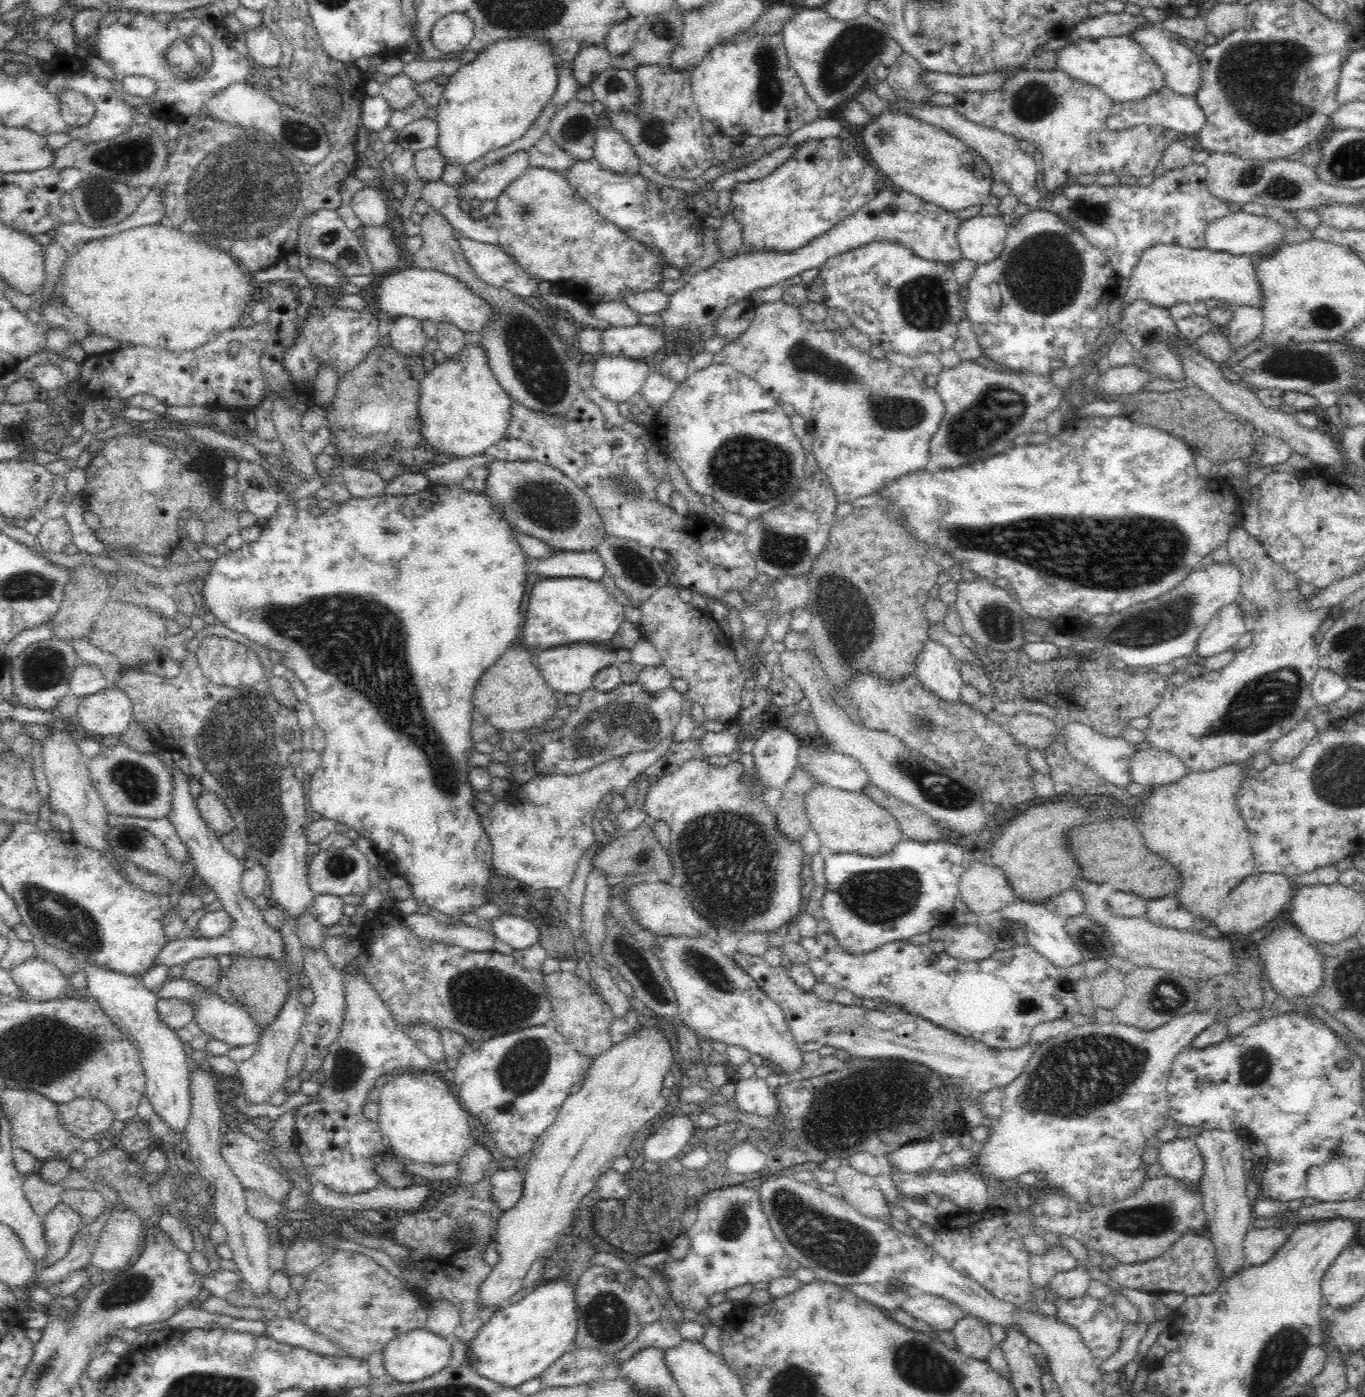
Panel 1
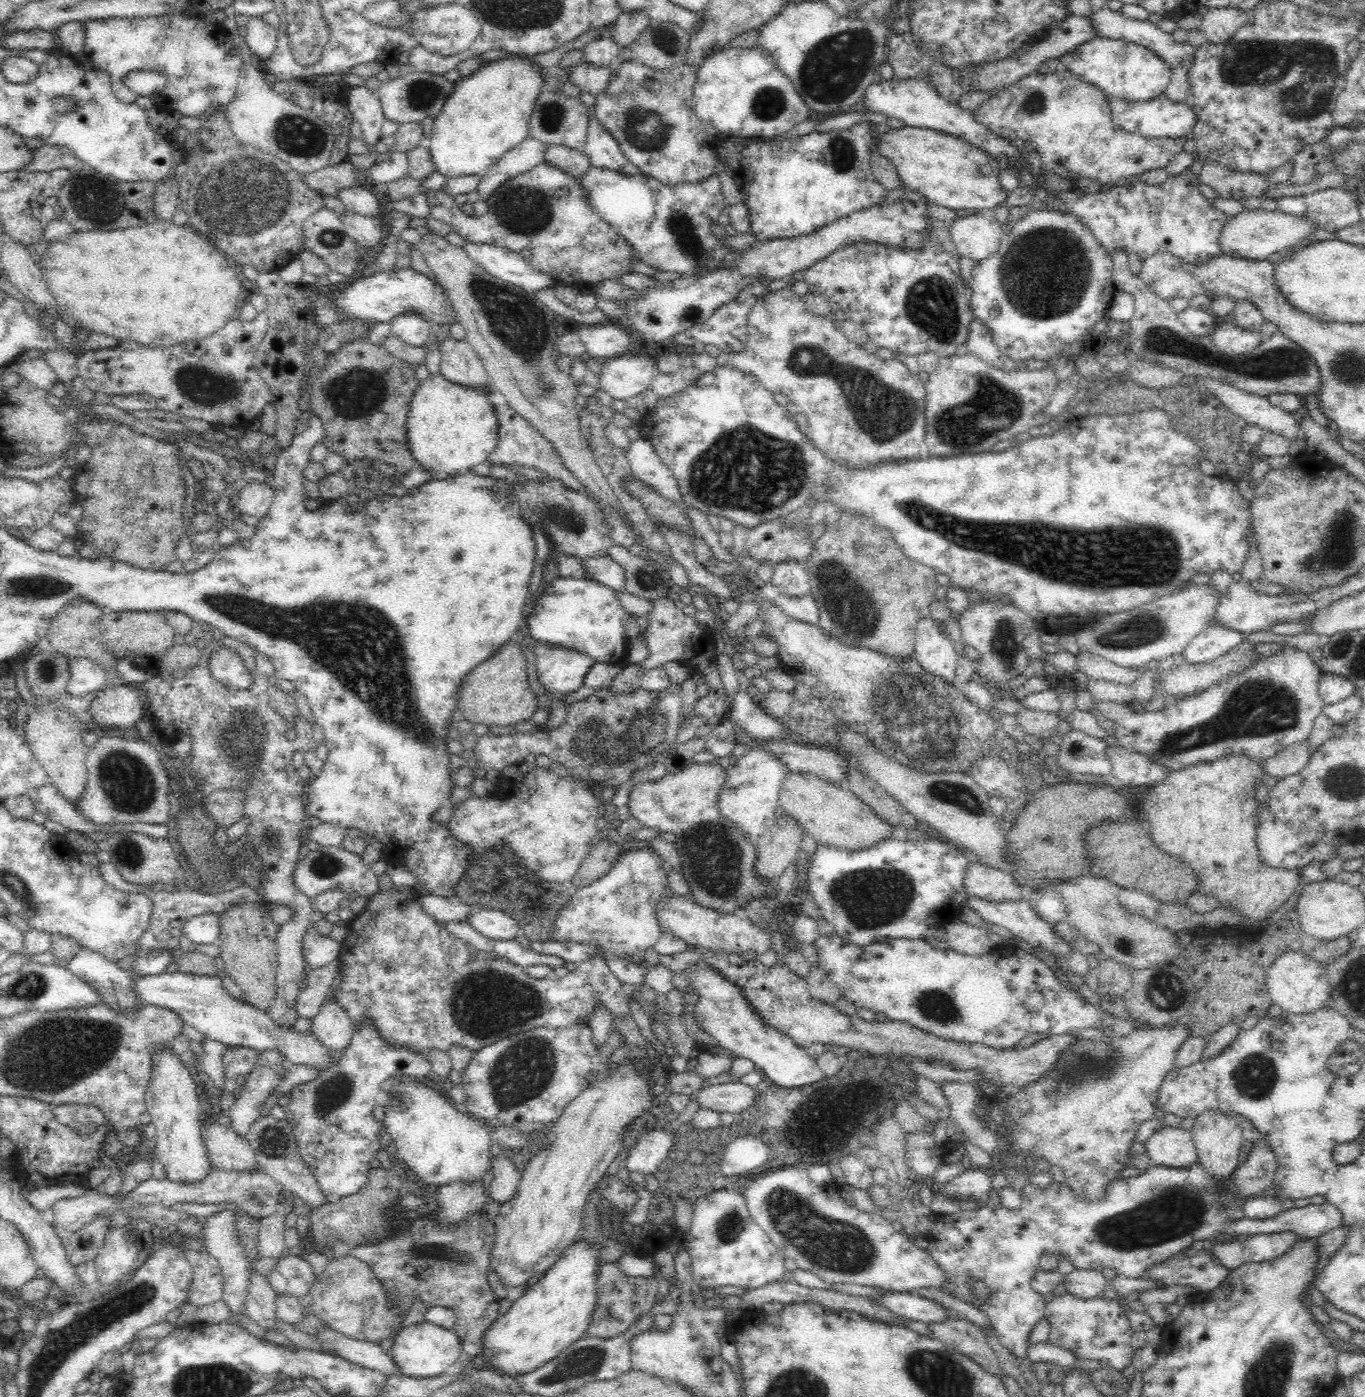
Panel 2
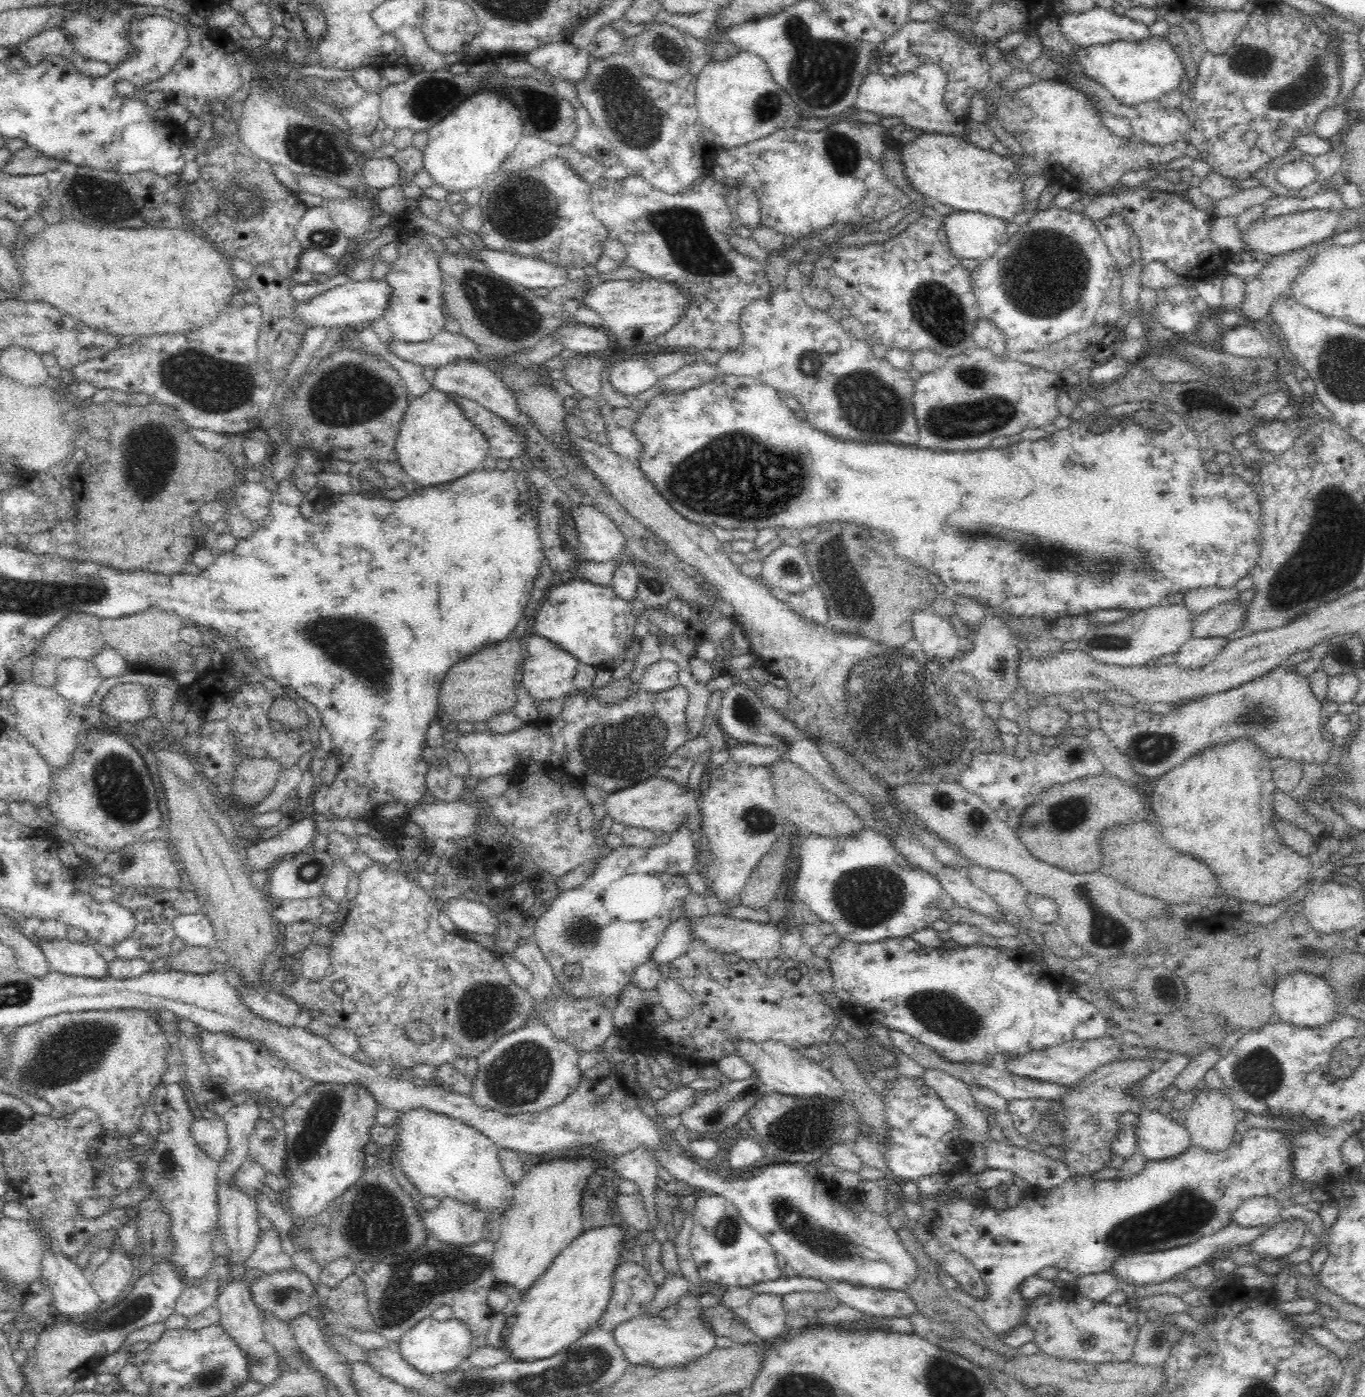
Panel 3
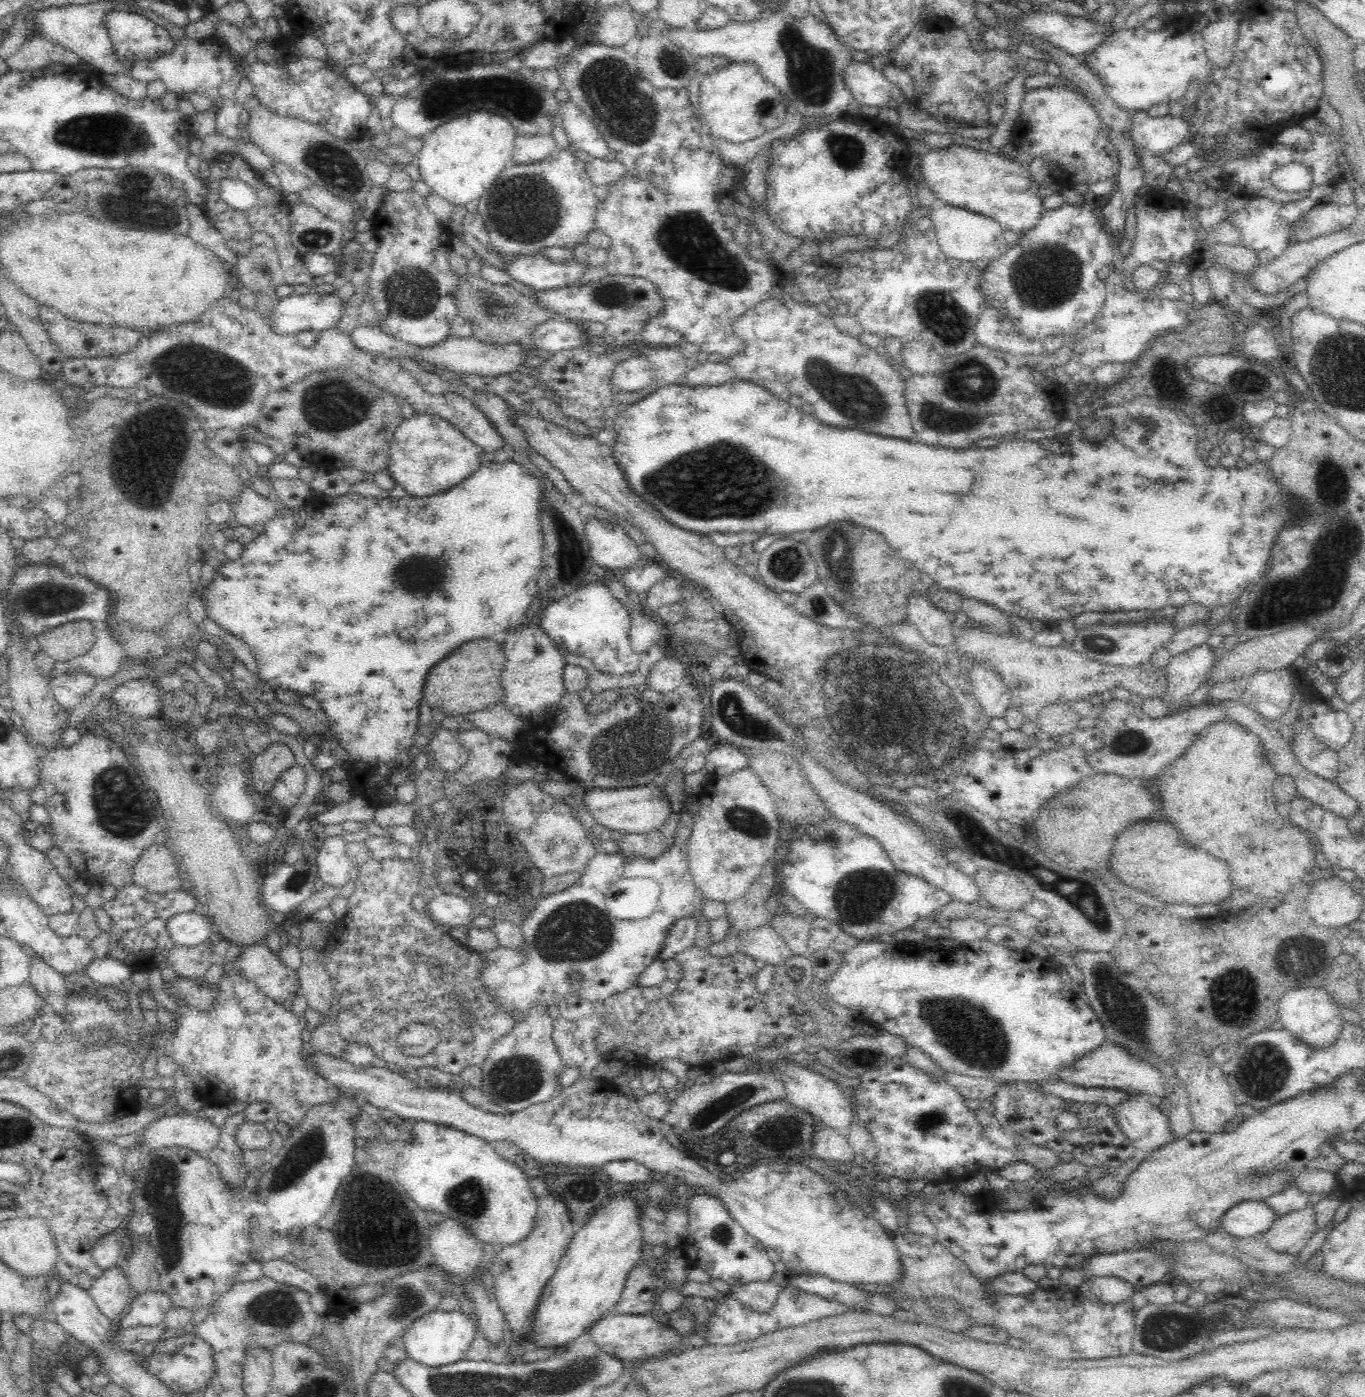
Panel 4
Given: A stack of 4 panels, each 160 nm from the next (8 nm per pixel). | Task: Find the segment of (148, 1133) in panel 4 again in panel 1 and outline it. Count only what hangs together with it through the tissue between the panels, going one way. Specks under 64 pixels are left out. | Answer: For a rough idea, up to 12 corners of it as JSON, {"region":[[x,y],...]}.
{"region":[[232,1128],[220,1154],[244,1189],[282,1203],[292,1189],[262,1143]]}

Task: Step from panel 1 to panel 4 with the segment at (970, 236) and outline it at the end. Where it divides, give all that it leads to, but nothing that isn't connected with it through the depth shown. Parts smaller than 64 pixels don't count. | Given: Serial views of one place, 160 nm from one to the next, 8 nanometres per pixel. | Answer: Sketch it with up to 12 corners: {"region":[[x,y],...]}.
{"region":[[937,202],[941,254],[958,262],[995,259],[1011,239],[994,219]]}

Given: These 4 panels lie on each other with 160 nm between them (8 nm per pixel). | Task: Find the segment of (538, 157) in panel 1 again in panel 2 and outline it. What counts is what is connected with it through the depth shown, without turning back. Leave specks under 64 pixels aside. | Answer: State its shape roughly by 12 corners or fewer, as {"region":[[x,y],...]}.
{"region":[[547,145],[545,162],[576,180],[592,163],[582,150]]}

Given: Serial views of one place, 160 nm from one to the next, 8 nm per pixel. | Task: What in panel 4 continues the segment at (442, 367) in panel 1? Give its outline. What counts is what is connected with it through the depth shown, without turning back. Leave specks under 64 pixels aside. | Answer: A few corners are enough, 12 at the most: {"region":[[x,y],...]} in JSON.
{"region":[[436,415],[398,425],[385,468],[397,493],[447,491],[483,448]]}

